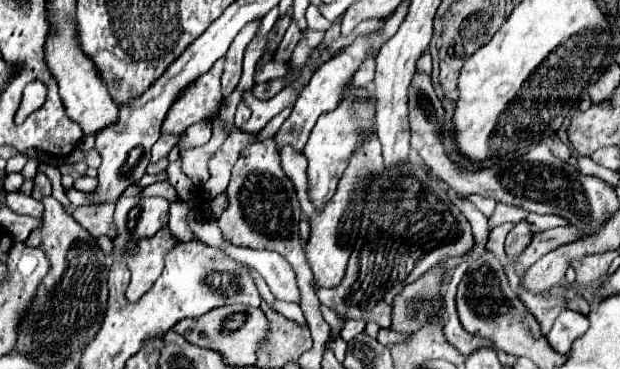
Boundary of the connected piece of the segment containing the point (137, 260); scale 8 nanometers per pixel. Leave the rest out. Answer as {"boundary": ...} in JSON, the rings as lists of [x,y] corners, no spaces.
{"boundary":[[[163,226],[159,234],[139,241],[137,250],[127,257],[127,264],[131,270],[131,280],[126,291],[129,302],[137,302],[153,286],[153,282],[163,270],[167,252],[173,246],[177,246],[177,242],[179,240],[171,234],[169,226]]]}

